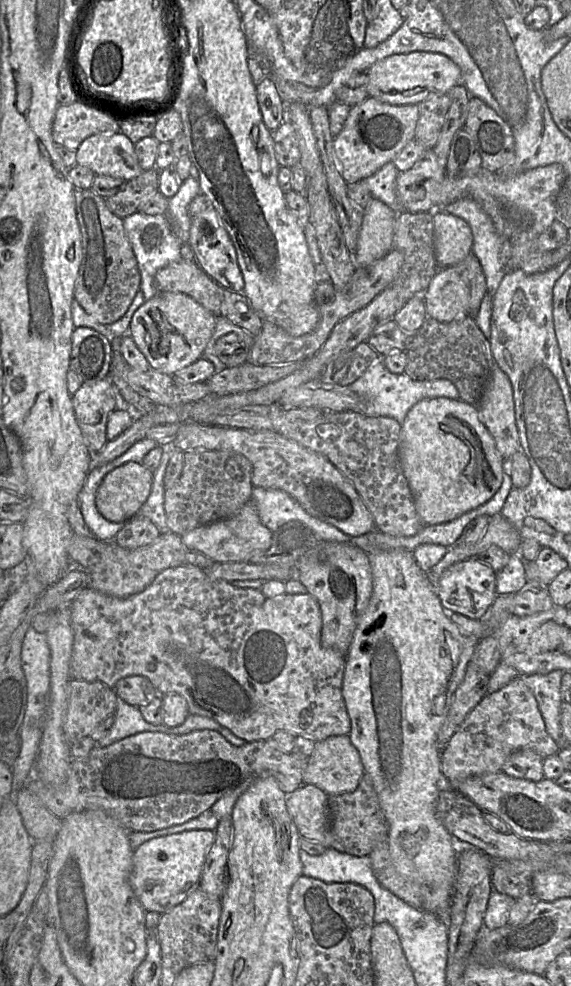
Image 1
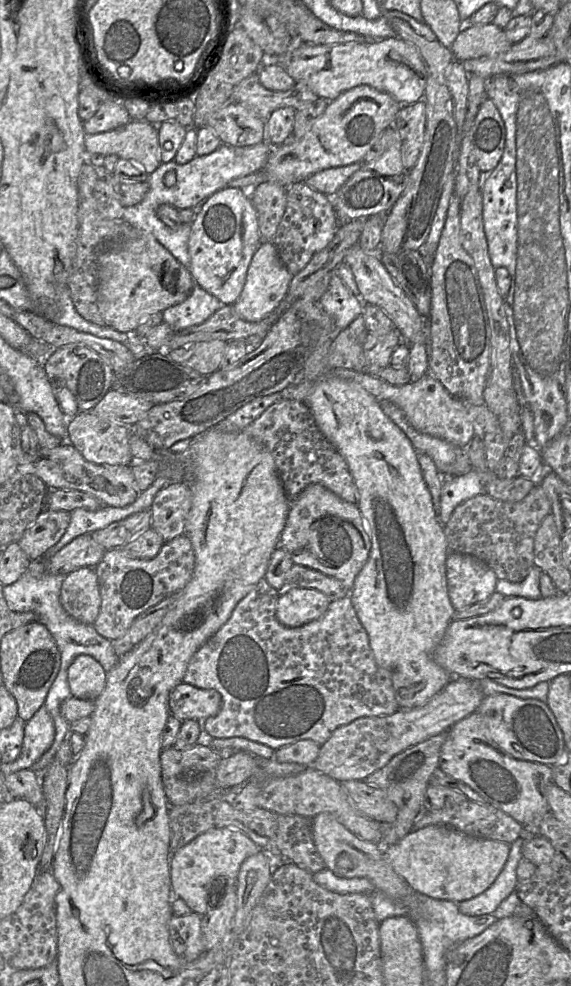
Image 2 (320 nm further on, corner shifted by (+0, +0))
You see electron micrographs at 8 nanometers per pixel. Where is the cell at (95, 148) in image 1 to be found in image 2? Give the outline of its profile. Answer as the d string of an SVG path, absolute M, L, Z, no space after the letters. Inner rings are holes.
M225 187L212 194L191 223L188 239L188 269L200 286L216 297L222 305L234 304L239 298L251 259L262 239L258 217L248 191Z

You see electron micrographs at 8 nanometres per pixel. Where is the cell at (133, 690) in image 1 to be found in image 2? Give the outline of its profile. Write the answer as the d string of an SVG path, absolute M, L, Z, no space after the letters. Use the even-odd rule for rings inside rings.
M181 683L171 691L168 705L170 714L181 722L198 720L202 723L219 712L222 697L214 689L200 689Z

